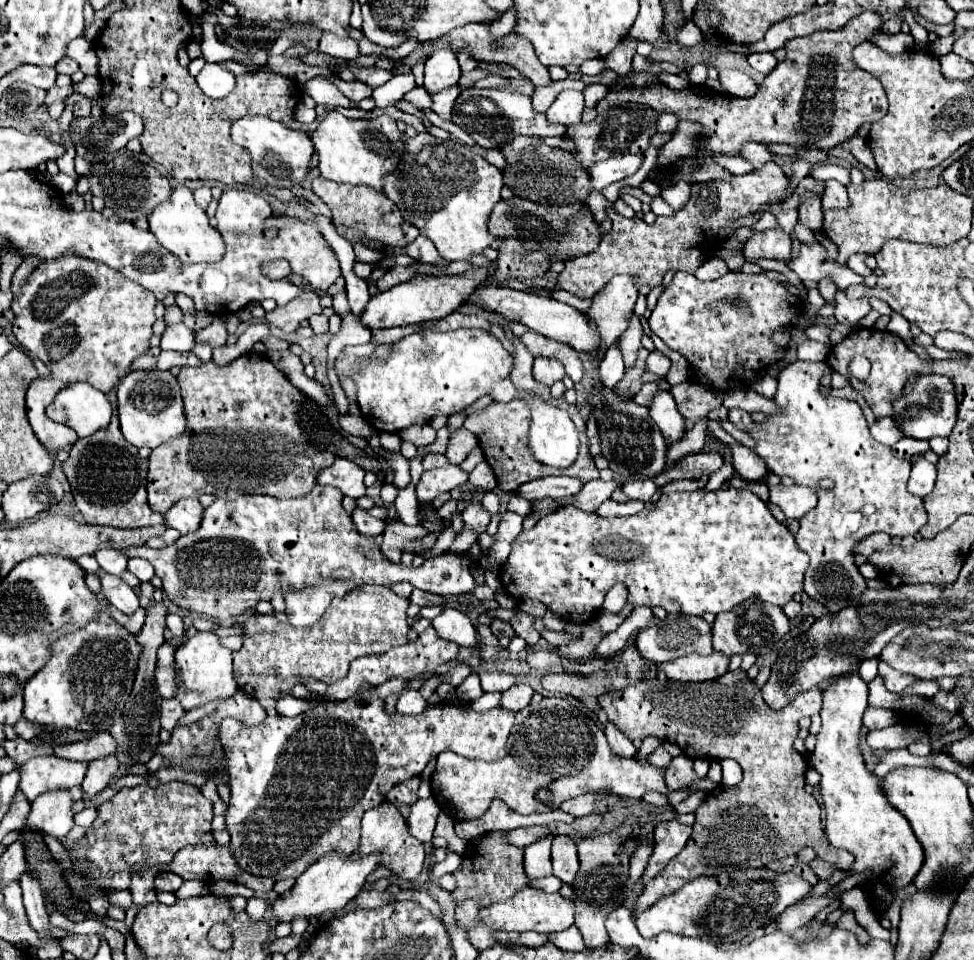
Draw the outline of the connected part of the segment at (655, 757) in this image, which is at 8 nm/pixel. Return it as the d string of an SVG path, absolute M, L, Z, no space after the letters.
M657 747L655 753L651 753L649 763L651 763L651 765L657 765L657 767L667 767L667 765L671 763L671 759L673 759L673 757L671 757L663 747Z

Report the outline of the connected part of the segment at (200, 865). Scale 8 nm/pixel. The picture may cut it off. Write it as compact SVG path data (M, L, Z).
M187 845L183 847L173 863L169 863L167 871L177 873L181 879L197 879L197 881L219 881L219 879L237 879L237 883L247 885L249 889L257 893L267 893L273 889L275 881L269 877L253 877L241 871L237 863L233 861L233 855L229 847L217 847L217 845Z

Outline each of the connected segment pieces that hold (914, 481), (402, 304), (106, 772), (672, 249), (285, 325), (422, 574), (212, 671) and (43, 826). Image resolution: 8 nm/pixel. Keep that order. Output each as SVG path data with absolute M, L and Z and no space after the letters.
M919 459L911 465L911 477L909 477L909 491L917 497L925 497L933 491L935 487L935 477L937 477L937 469L933 463Z
M473 267L465 275L449 275L449 277L417 275L415 279L411 279L407 283L399 283L399 285L391 287L389 291L383 291L383 293L377 293L375 297L371 297L359 319L369 329L415 325L415 323L423 323L423 321L431 321L431 319L441 319L441 317L457 311L457 307L467 301L469 293L473 293L479 283L485 283L485 279L487 279L487 269L483 269L483 267Z
M115 755L99 759L99 761L91 761L87 775L85 775L85 781L81 785L83 799L89 801L95 795L99 795L109 785L109 779L117 773L117 769L119 769L119 761Z
M767 163L759 171L733 175L731 181L693 183L689 203L673 216L657 216L651 225L637 217L625 218L607 211L613 219L613 231L603 237L597 251L565 261L565 269L557 275L557 285L579 299L589 299L599 293L613 275L623 273L635 277L637 291L641 295L649 295L671 269L695 273L707 259L705 255L719 247L721 241L715 239L723 227L729 227L739 217L759 211L761 205L785 199L787 191L789 179L783 169L777 163Z
M303 293L297 299L293 299L291 303L287 303L285 307L277 307L271 313L265 315L265 319L283 329L285 333L295 333L295 329L299 327L299 323L303 319L309 319L309 315L313 313L321 313L321 305L319 305L319 295L317 293Z
M315 485L307 497L301 499L277 499L271 495L245 495L235 501L217 499L211 507L205 509L205 517L201 527L195 533L187 533L179 537L173 545L163 549L151 547L131 547L123 553L127 557L147 559L155 567L155 575L163 581L165 595L179 605L181 609L209 615L213 619L237 617L249 609L255 609L259 601L271 601L275 595L285 595L289 591L299 591L305 587L319 585L321 579L341 579L351 581L357 587L363 585L385 585L391 587L395 583L411 583L417 589L437 593L437 595L461 595L471 593L475 587L473 575L463 563L473 563L467 555L449 555L443 553L439 557L427 559L421 567L393 563L383 555L365 555L369 553L369 541L355 531L355 523L351 515L341 507L343 495L335 487Z
M211 631L197 633L183 647L175 651L175 681L177 685L175 699L185 707L185 711L207 705L215 699L227 699L237 693L237 683L233 679L233 657L231 651L219 645L219 637Z
M53 791L43 793L31 803L31 813L27 815L27 825L35 827L37 831L63 837L73 827L73 813L71 813L71 797L69 791Z

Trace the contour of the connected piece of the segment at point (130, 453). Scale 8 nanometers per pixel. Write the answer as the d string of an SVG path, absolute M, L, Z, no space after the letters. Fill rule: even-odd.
M113 411L113 427L83 437L71 447L69 459L63 463L63 471L69 479L75 505L87 523L119 529L165 525L165 517L151 511L147 503L147 459L141 459L137 447L123 439L117 411Z

